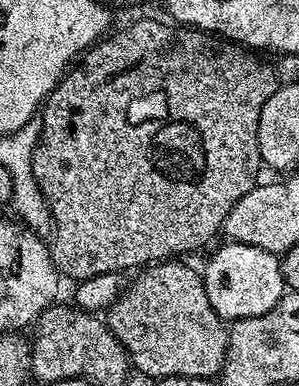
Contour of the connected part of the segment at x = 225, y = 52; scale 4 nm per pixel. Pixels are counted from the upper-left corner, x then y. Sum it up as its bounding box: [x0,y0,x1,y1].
[33,18,279,280]

